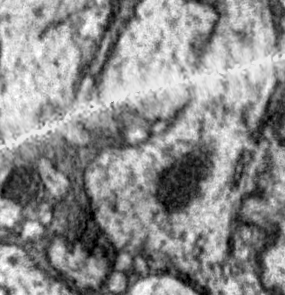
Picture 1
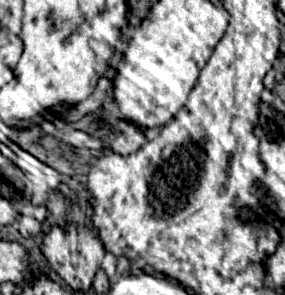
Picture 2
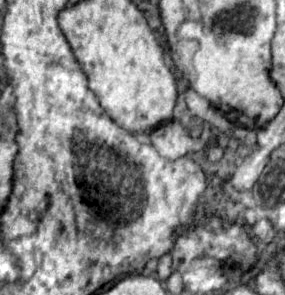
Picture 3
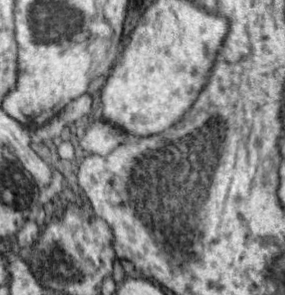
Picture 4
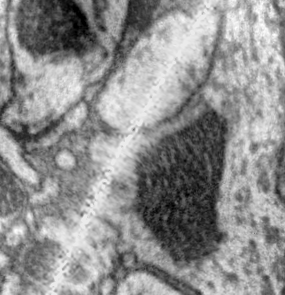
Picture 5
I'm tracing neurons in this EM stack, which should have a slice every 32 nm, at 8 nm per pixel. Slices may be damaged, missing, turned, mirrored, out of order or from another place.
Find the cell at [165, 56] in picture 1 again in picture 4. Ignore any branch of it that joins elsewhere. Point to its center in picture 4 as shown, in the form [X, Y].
[165, 66]

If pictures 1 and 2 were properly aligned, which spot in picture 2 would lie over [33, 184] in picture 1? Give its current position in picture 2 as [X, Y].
[18, 179]

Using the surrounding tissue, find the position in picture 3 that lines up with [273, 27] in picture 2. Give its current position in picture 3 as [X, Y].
[10, 23]

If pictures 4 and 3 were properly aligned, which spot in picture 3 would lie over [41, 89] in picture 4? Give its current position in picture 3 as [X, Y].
[241, 87]

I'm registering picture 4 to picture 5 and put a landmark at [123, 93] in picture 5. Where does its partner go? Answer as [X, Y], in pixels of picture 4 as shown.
[124, 89]

